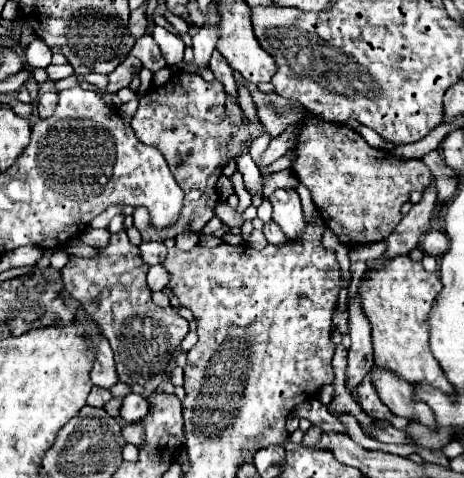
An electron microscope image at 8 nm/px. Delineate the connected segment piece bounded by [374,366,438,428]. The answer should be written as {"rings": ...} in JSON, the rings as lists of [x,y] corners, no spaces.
{"rings":[[[374,366],[374,386],[378,388],[380,400],[394,416],[416,420],[426,428],[438,428],[430,406],[422,400],[414,400],[412,384],[406,384],[404,380],[398,380],[398,376],[390,376],[390,372],[382,372]]]}

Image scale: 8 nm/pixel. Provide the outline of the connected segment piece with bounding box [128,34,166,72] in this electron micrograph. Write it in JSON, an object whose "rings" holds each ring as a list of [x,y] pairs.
{"rings":[[[146,34],[142,36],[134,46],[132,50],[128,52],[128,56],[136,56],[144,68],[148,68],[150,72],[158,72],[160,68],[166,66],[166,62],[162,60],[162,54],[158,50],[158,44],[154,44],[152,36]]]}

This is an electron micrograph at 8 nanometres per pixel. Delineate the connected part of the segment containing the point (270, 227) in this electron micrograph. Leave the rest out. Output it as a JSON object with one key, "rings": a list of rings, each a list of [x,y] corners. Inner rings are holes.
{"rings":[[[276,222],[264,224],[264,234],[266,234],[266,240],[268,240],[270,244],[274,244],[274,246],[286,244],[286,236],[284,236],[284,232],[278,228]]]}

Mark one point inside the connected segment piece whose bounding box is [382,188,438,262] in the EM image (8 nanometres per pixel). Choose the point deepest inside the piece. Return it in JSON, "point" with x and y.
{"point":[405,237]}

